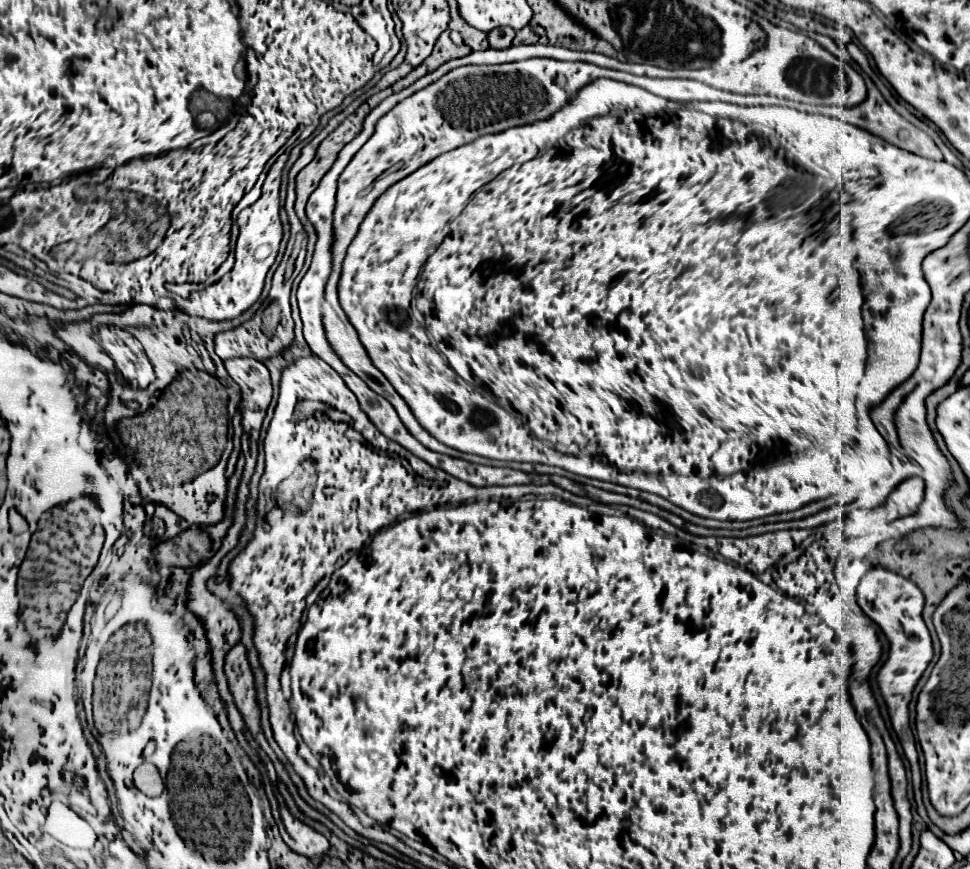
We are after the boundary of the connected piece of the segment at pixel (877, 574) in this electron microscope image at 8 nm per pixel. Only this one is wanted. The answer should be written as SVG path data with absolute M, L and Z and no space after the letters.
M875 567L862 577L862 581L856 589L856 603L884 631L884 635L890 641L890 655L878 673L878 685L880 685L882 697L888 705L888 715L890 715L892 727L894 727L898 741L904 749L904 755L910 763L912 789L914 789L916 801L920 803L920 797L918 797L918 751L916 751L916 743L914 743L914 737L912 737L912 731L908 725L908 703L910 703L914 685L918 683L918 679L922 677L934 655L932 639L930 639L928 627L926 627L922 616L924 595L916 583L910 579L904 579L902 575L898 575L894 571Z

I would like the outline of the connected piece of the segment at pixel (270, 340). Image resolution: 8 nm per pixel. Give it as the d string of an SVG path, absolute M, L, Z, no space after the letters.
M260 309L250 321L242 323L240 327L216 335L214 349L222 361L234 357L252 357L256 361L266 361L278 357L294 343L294 321L288 311L282 313L282 319L272 337L264 333L262 313L264 311Z

